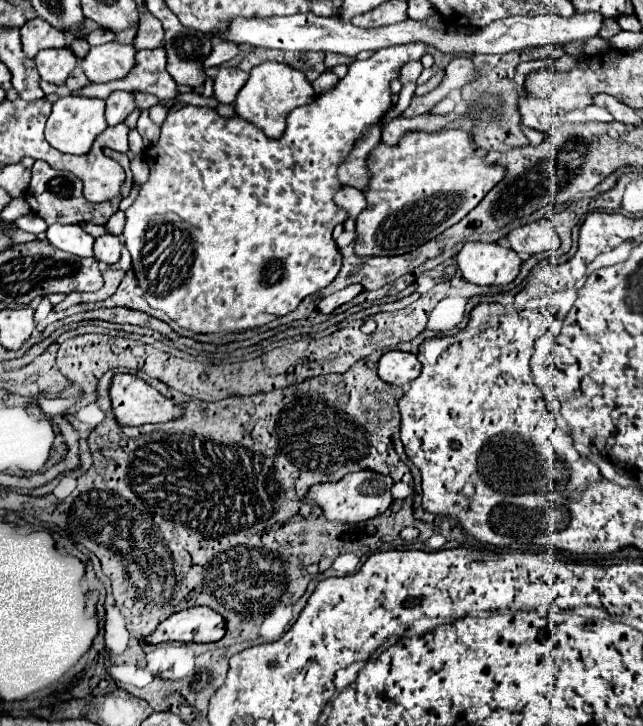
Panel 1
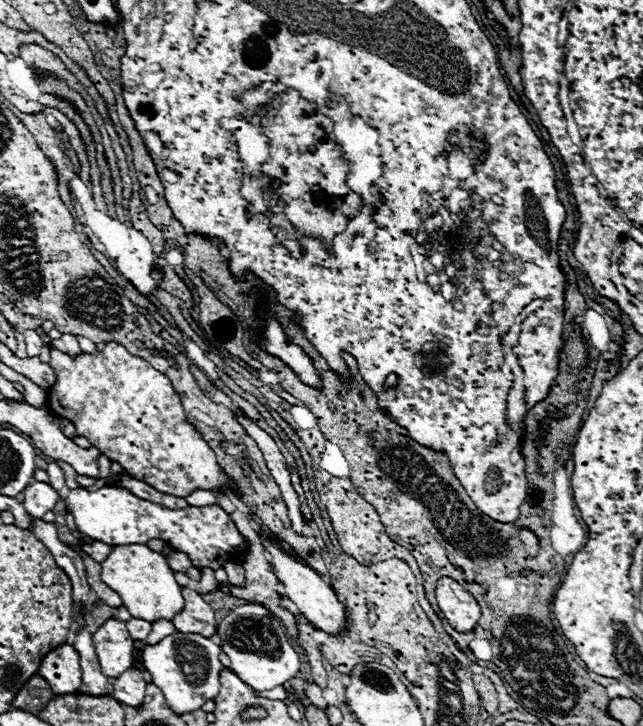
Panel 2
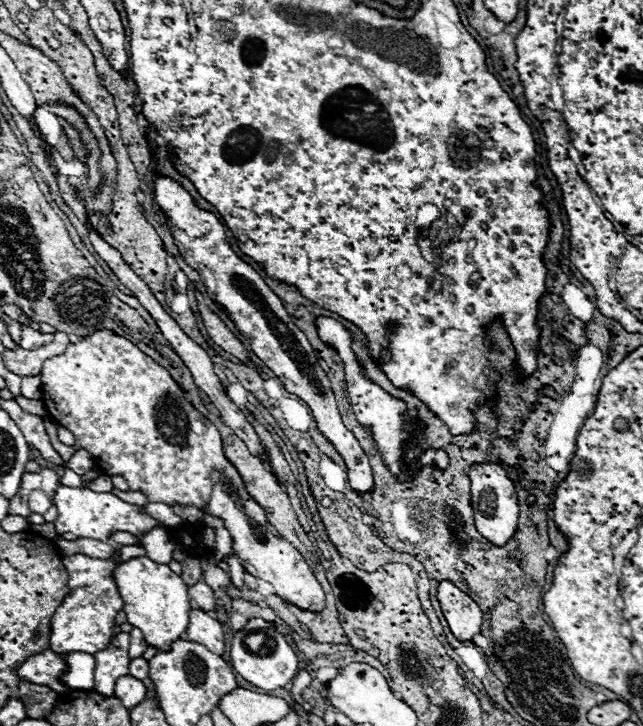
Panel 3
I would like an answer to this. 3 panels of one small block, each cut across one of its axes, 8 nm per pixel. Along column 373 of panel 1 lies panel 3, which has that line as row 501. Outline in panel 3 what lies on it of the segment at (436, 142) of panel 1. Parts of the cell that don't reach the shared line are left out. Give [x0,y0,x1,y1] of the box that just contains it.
[42,330,326,612]

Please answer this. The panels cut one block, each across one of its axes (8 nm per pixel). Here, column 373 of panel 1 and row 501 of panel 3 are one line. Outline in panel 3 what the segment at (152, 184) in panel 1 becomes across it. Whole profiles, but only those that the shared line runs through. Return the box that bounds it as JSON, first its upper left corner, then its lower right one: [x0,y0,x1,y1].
[54,486,166,542]

